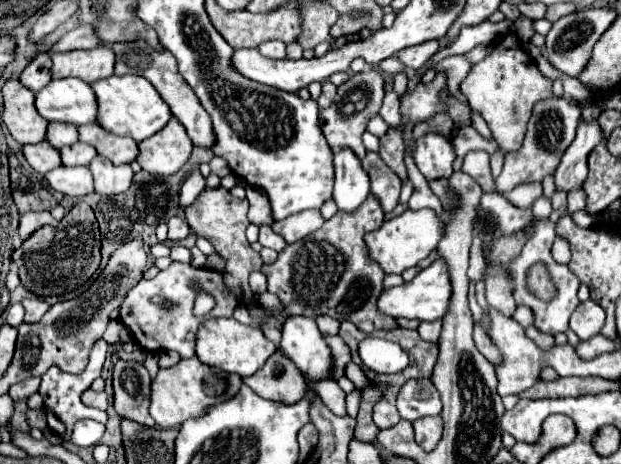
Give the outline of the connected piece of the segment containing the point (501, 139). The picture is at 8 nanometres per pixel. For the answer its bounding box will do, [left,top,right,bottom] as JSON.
[461,32,553,152]

